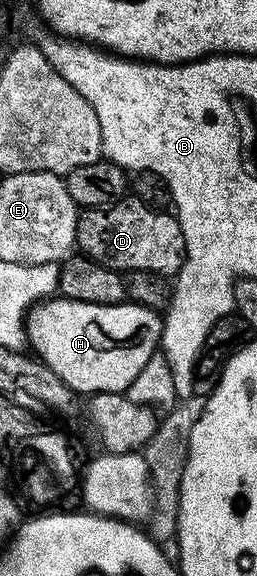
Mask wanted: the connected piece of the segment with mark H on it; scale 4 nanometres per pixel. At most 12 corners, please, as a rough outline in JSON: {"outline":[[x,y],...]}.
{"outline":[[58,295],[29,348],[75,394],[125,394],[163,318]]}

